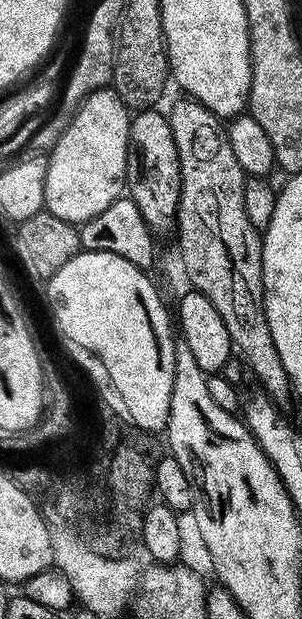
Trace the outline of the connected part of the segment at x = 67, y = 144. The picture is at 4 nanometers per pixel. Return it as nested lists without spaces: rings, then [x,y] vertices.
[[[112,90],[95,94],[75,114],[67,134],[59,138],[59,146],[47,157],[41,207],[48,215],[79,230],[122,199],[130,115]]]

